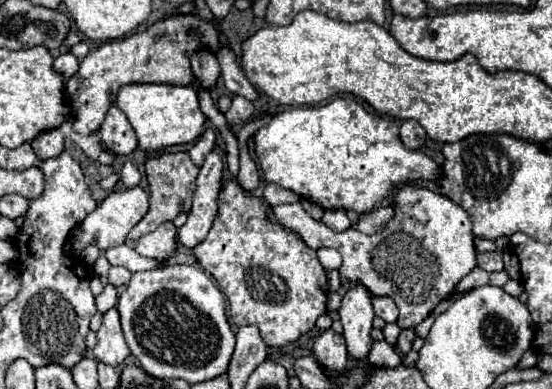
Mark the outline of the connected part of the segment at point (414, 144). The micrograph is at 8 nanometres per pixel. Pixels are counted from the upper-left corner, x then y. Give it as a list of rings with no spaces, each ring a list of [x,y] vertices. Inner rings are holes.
[[[408,119],[408,121],[402,121],[400,125],[400,139],[408,149],[420,149],[426,141],[426,131],[420,127],[418,121]]]

